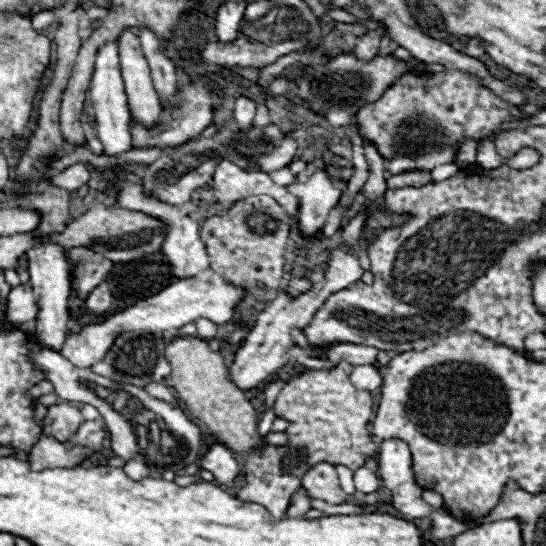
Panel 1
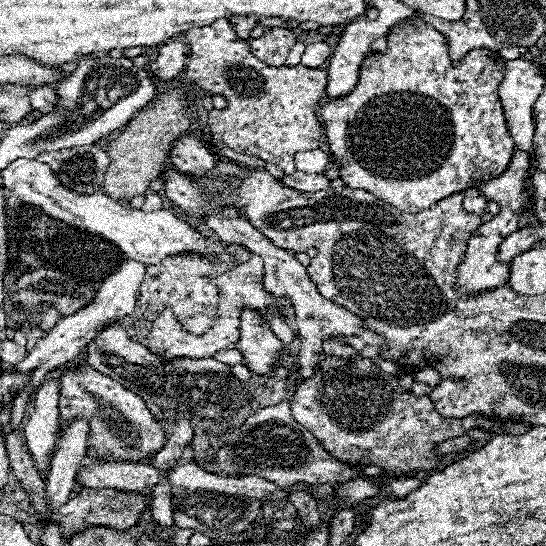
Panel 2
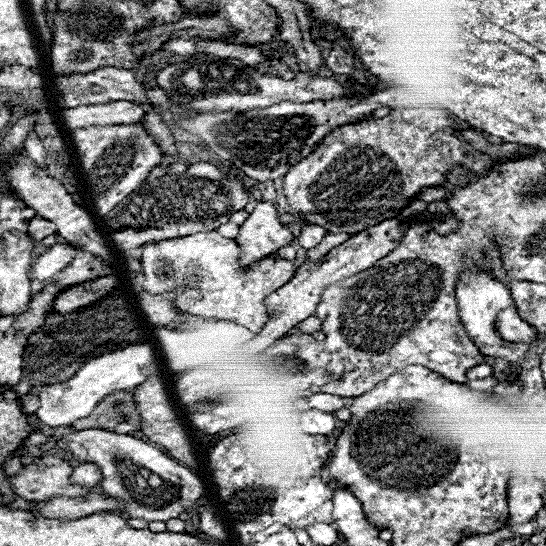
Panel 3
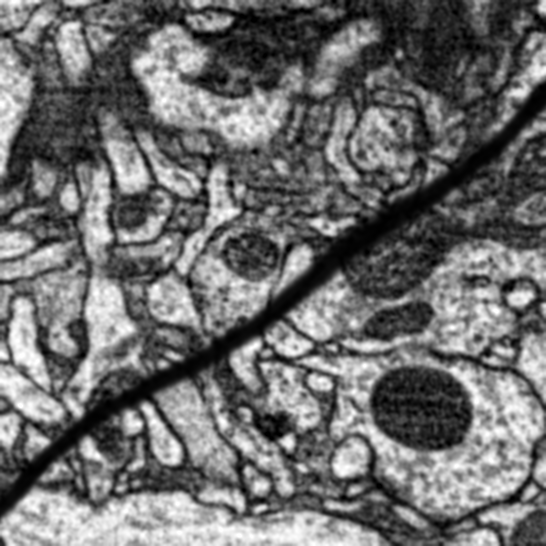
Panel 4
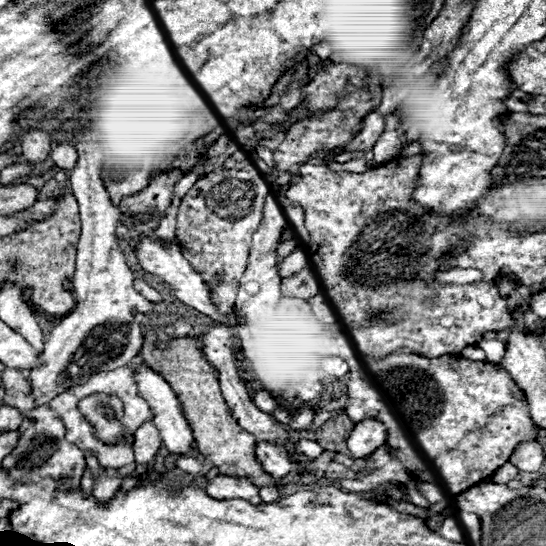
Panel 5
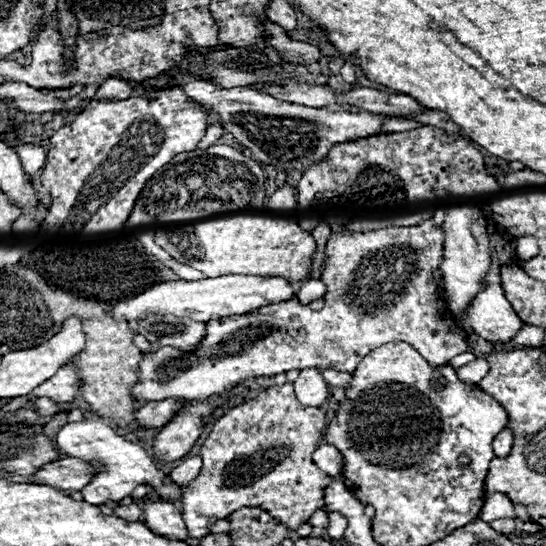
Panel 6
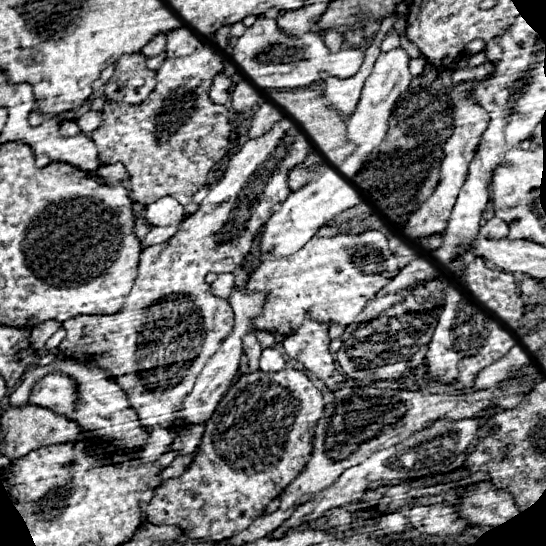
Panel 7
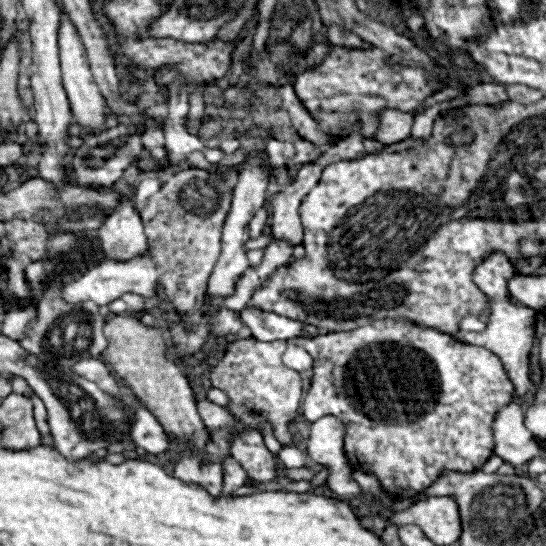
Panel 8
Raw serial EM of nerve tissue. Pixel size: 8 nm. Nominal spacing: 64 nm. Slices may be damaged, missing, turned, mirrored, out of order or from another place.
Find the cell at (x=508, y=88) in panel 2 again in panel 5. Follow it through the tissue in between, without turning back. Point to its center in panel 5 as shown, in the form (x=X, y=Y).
(x=529, y=457)

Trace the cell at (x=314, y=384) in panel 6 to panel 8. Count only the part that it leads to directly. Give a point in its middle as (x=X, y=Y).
(x=295, y=359)

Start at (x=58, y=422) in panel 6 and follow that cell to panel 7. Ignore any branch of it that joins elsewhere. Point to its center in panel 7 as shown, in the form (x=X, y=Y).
(x=331, y=38)

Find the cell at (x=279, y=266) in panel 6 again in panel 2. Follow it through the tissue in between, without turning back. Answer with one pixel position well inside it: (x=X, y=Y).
(x=243, y=287)

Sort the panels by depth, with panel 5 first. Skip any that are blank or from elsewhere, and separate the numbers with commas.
5, 4, 8, 1, 2, 3, 7, 6

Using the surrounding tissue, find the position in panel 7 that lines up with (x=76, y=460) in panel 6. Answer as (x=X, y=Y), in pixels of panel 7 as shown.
(x=296, y=39)

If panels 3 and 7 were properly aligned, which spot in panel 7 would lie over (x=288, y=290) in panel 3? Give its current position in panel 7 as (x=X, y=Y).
(x=261, y=302)

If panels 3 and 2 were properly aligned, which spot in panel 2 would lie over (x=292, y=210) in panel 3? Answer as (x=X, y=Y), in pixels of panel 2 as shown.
(x=294, y=375)

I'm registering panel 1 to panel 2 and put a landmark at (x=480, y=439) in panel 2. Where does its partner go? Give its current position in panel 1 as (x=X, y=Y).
(x=545, y=102)

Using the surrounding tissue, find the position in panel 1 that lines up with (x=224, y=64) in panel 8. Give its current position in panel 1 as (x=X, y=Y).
(x=289, y=88)

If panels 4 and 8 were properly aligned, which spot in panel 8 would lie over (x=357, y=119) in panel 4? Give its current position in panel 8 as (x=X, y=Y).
(x=311, y=58)

